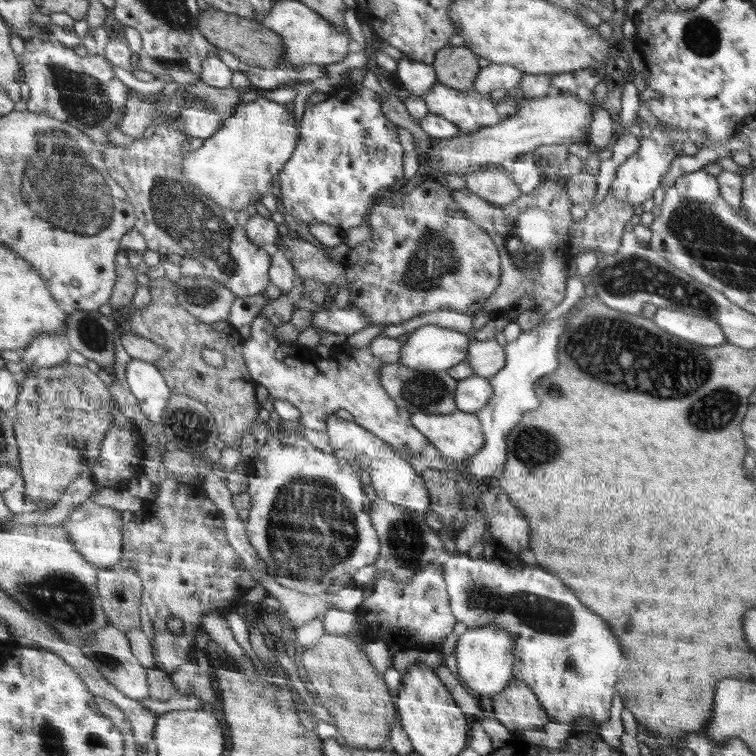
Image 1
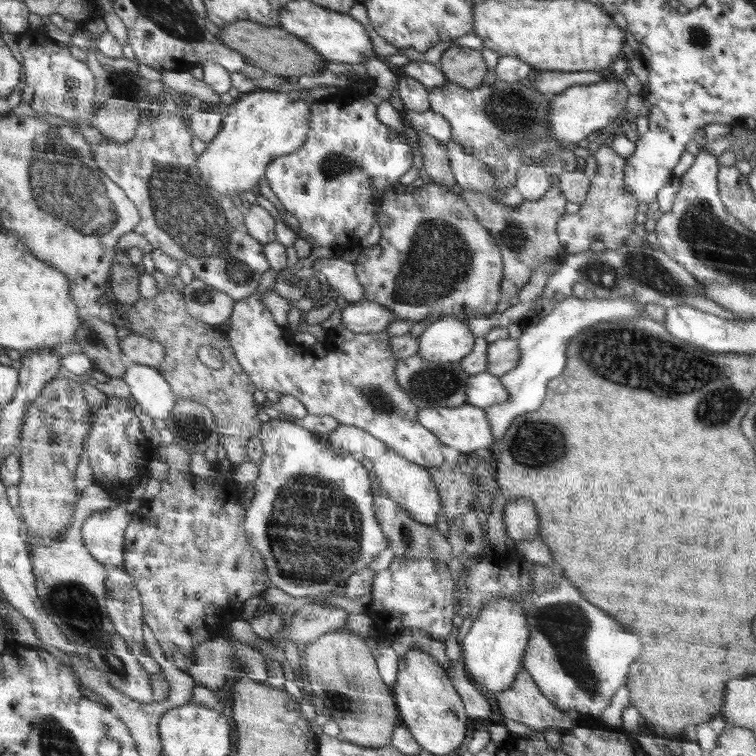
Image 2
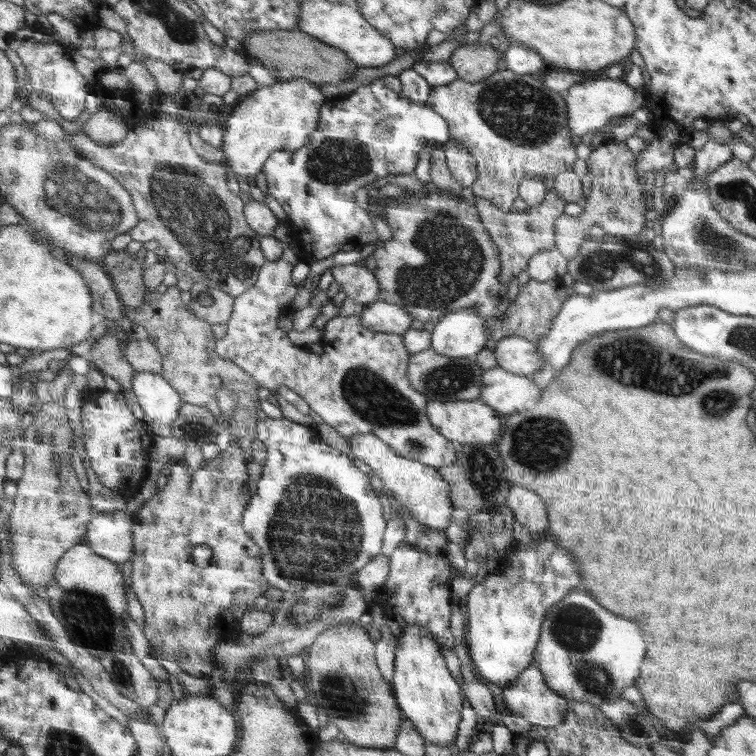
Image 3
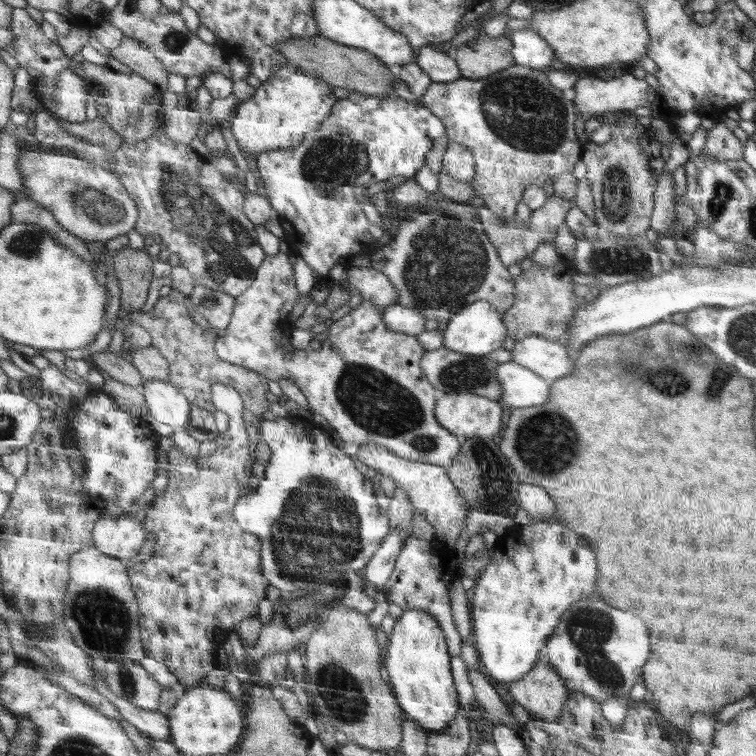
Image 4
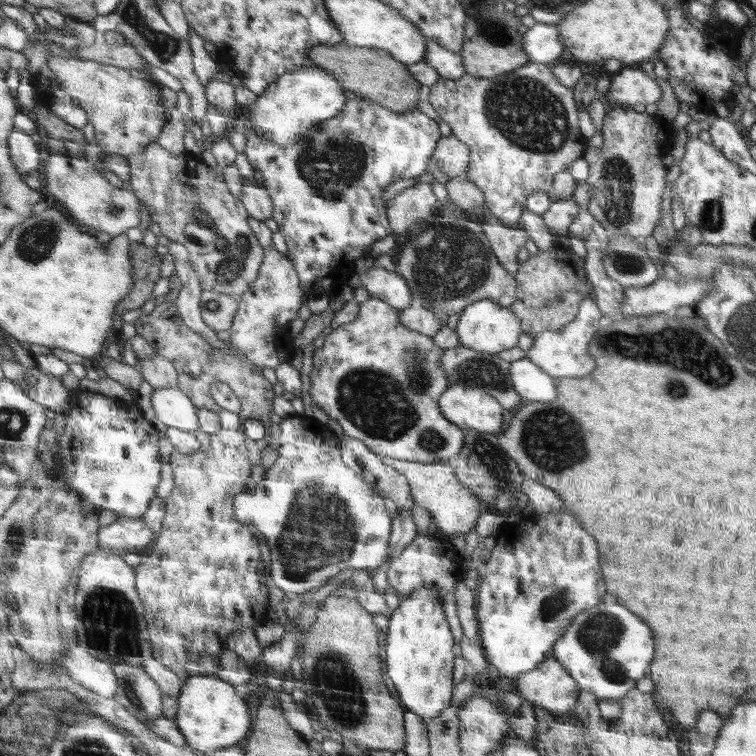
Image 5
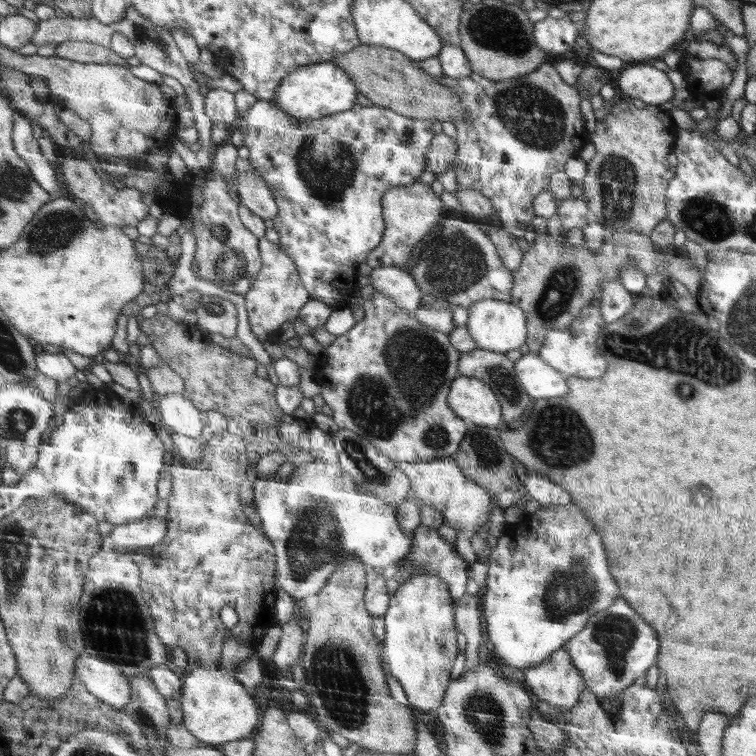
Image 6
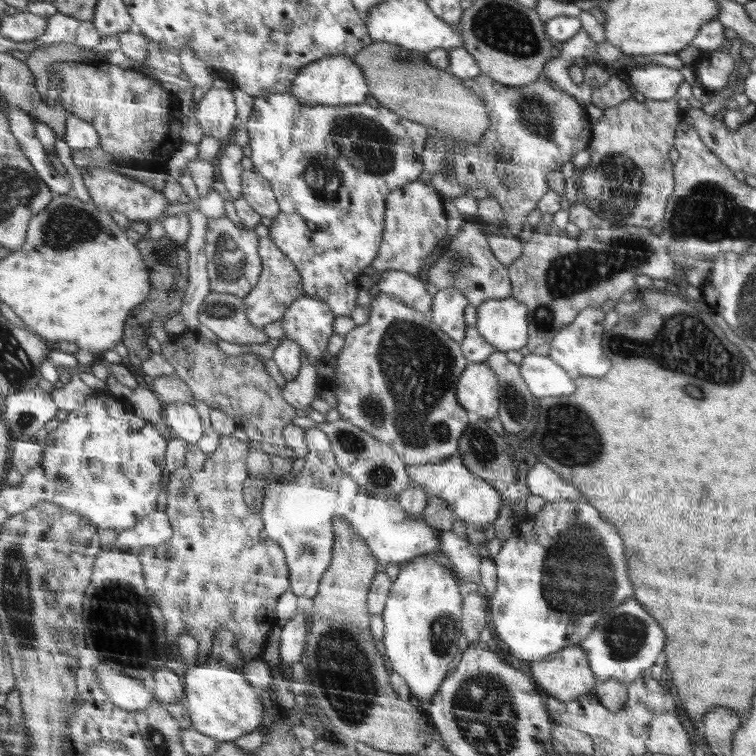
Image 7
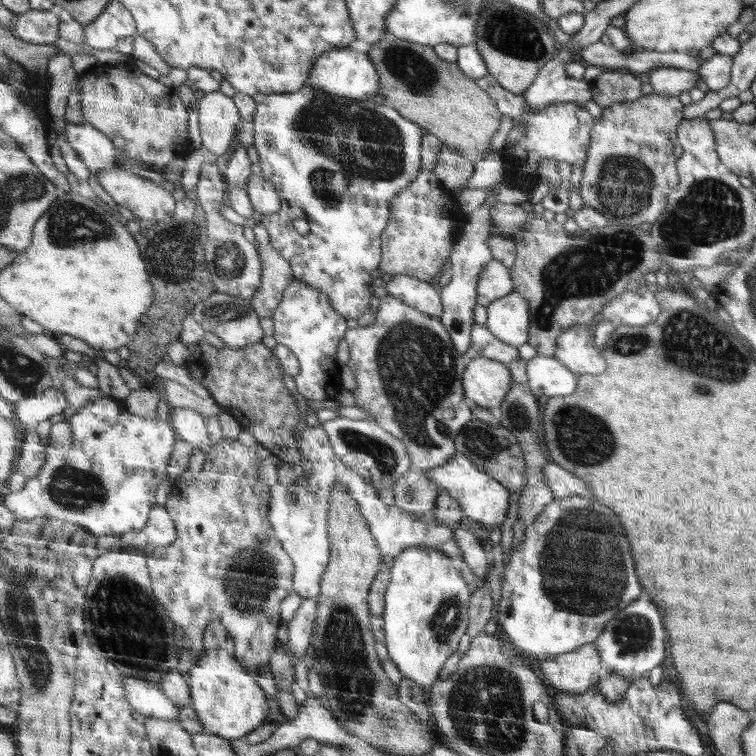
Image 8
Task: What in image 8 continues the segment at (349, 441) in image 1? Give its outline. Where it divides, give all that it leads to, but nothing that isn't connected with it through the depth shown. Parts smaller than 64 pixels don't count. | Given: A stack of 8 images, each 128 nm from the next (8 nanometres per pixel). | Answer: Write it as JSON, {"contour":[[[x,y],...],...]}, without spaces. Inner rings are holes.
{"contour":[[[457,453],[452,460],[446,461],[445,465],[426,470],[426,473],[428,478],[437,484],[439,490],[444,489],[452,498],[457,499],[464,514],[471,522],[477,521],[479,524],[492,527],[500,526],[504,522],[508,501],[512,496],[508,487],[502,486],[502,483],[498,482],[497,479],[483,472],[481,467],[470,462],[466,455]]]}

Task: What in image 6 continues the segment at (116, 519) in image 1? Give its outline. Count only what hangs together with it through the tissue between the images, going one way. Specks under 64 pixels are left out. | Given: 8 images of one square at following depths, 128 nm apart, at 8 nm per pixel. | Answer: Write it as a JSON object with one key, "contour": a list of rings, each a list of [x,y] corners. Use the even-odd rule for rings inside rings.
{"contour":[[[150,517],[147,519],[115,525],[109,537],[121,552],[130,552],[138,548],[155,548],[169,533],[167,517]]]}

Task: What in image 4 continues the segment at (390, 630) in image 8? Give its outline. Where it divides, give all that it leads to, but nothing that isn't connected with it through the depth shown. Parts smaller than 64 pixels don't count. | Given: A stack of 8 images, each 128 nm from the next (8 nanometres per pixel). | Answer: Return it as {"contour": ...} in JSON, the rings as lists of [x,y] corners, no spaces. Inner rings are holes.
{"contour":[[[420,610],[404,612],[394,624],[388,640],[385,666],[398,703],[408,719],[428,733],[438,733],[449,726],[460,709],[451,673],[451,654],[445,632],[432,614]]]}

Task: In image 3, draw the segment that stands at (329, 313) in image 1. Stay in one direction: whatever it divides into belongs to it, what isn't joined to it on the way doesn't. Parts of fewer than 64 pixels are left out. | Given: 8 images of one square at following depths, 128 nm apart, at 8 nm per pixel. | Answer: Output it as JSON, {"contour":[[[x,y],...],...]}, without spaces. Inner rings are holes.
{"contour":[[[382,300],[365,305],[359,318],[361,318],[361,325],[370,330],[399,335],[410,329],[410,324],[414,320],[401,306]]]}

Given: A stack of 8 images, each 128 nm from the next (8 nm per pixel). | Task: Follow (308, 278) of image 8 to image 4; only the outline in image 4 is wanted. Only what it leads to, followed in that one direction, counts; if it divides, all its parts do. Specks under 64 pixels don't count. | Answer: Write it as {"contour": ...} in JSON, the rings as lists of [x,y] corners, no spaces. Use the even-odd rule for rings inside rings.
{"contour":[[[351,91],[348,98],[338,100],[321,127],[309,133],[296,150],[277,149],[256,155],[267,198],[276,212],[275,221],[282,227],[290,250],[302,256],[306,264],[321,276],[319,283],[325,282],[333,266],[344,264],[345,260],[350,262],[350,255],[370,252],[370,244],[382,238],[384,230],[364,216],[352,188],[388,180],[390,176],[414,176],[424,166],[426,152],[432,148],[432,140],[444,136],[444,125],[437,115],[423,105],[406,101],[397,95],[378,98]]]}

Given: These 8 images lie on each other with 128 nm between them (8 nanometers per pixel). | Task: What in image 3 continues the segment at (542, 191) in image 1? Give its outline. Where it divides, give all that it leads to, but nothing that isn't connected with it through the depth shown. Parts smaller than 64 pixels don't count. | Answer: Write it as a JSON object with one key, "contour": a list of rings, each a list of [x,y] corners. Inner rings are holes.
{"contour":[[[551,190],[545,194],[544,200],[538,204],[538,206],[530,207],[524,212],[518,212],[510,210],[510,212],[502,212],[503,210],[495,205],[493,202],[490,202],[490,199],[485,199],[482,197],[470,196],[471,201],[477,207],[478,214],[480,215],[481,222],[487,228],[491,234],[491,238],[496,243],[499,248],[499,257],[502,260],[502,272],[501,272],[501,282],[505,282],[505,285],[508,286],[510,281],[513,278],[516,278],[522,270],[528,268],[531,259],[538,253],[541,253],[544,250],[552,249],[555,245],[554,240],[554,222],[555,220],[562,215],[562,210],[566,206],[564,199],[557,195],[554,190]]]}

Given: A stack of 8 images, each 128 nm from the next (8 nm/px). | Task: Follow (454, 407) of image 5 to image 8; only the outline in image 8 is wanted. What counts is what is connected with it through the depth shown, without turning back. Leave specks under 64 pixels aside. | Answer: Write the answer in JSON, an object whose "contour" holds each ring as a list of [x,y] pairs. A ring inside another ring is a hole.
{"contour":[[[476,357],[465,370],[464,383],[465,395],[470,398],[471,404],[492,409],[501,405],[513,381],[506,364]]]}

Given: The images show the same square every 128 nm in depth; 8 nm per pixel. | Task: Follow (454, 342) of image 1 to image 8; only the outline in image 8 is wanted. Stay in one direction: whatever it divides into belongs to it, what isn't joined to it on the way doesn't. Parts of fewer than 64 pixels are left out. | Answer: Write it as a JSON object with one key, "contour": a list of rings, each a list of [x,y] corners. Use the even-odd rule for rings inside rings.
{"contour":[[[514,291],[488,306],[486,328],[510,346],[522,346],[529,341],[529,301]]]}

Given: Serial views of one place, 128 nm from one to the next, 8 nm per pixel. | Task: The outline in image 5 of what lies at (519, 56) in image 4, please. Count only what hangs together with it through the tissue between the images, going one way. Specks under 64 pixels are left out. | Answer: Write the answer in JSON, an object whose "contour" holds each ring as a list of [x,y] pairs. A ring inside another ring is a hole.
{"contour":[[[536,23],[525,29],[523,49],[530,63],[553,65],[565,59],[565,43],[555,24]]]}

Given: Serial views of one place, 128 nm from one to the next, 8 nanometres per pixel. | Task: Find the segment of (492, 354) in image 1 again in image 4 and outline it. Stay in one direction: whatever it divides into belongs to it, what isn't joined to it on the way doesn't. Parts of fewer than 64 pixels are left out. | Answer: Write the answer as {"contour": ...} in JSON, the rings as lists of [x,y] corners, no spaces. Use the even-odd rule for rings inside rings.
{"contour":[[[540,334],[530,335],[516,341],[511,354],[512,362],[545,379],[562,378],[574,368],[574,360],[567,356],[565,335],[557,340],[548,340]]]}

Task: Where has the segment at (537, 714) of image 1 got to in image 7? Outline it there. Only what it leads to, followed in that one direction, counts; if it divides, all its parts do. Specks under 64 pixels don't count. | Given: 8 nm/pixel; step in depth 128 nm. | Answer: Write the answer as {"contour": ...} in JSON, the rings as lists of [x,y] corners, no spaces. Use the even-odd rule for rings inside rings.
{"contour":[[[579,645],[567,646],[546,657],[544,662],[532,662],[530,674],[547,696],[562,702],[592,693],[598,683],[589,666],[588,654]]]}

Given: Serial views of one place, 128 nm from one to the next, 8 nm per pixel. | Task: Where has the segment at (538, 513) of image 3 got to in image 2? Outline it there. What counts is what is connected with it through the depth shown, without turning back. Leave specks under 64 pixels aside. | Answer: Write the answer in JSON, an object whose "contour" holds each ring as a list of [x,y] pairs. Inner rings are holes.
{"contour":[[[512,498],[503,510],[502,518],[506,525],[506,534],[514,543],[534,540],[540,536],[538,516],[528,498]]]}

